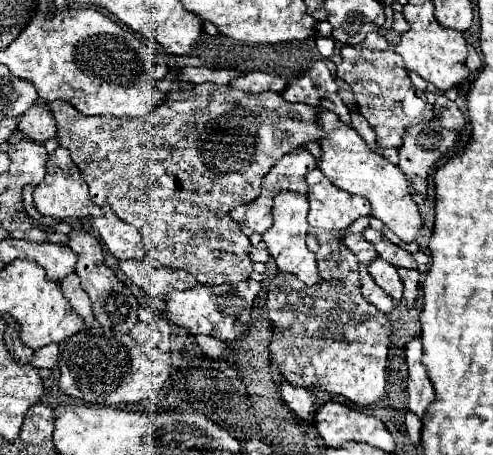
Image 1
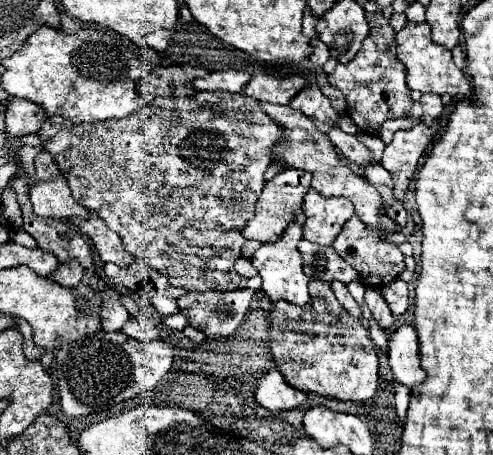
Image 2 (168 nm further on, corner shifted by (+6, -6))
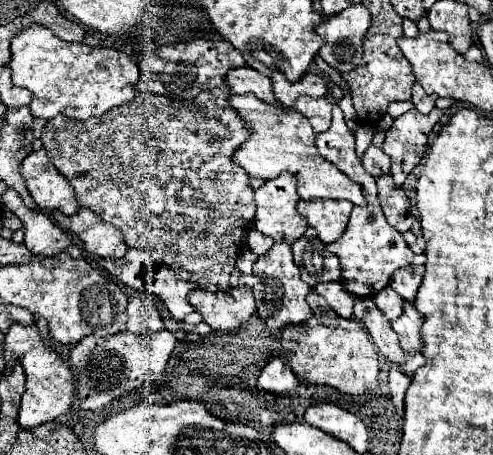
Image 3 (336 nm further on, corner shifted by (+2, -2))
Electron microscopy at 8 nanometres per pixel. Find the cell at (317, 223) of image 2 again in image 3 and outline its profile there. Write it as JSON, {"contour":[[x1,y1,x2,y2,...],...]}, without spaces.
{"contour":[[300,200,298,214,308,220,308,224,318,232,322,242,336,242,352,212,354,204,348,200]]}

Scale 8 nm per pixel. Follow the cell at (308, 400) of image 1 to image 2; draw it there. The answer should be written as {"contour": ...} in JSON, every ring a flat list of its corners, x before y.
{"contour":[[278,368,266,372,256,384,256,390,254,390,256,402,272,412,292,410,292,408,298,408,302,402,306,402,304,392,298,392,296,388,286,384,288,382,284,380,284,374]]}

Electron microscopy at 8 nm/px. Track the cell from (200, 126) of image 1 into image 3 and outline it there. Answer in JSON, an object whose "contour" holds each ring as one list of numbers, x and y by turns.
{"contour":[[214,88,214,90,206,90,200,92,196,98,192,100,170,100,166,96,158,96,158,94,150,94,150,92,142,92,138,96,144,98,136,98,132,104,124,104,120,108,112,108,108,112,104,112,104,116,98,118,88,118,86,122,82,120,72,120,64,114,58,114,56,118,48,120,44,130,42,130,42,144,48,152,50,162,68,178,70,186,76,192,76,198,80,202,80,206,86,206,90,210,94,210,96,214,100,214,106,222,114,224,116,228,122,230,124,240,130,248,140,248,144,252,148,252,154,260,170,266,182,280,186,282,194,282,198,288,202,290,228,290,230,288,230,276,236,268,236,260,240,256,240,252,244,250,244,238,246,232,252,224,252,218,256,214,256,204,254,204,254,190,250,186,250,178,244,172,242,166,236,166,232,160,232,154,236,152,236,148,240,148,242,142,248,140,248,136,252,134,252,130,248,128,248,122,240,118,240,114,230,108,228,98,232,96,232,92,228,88]]}

